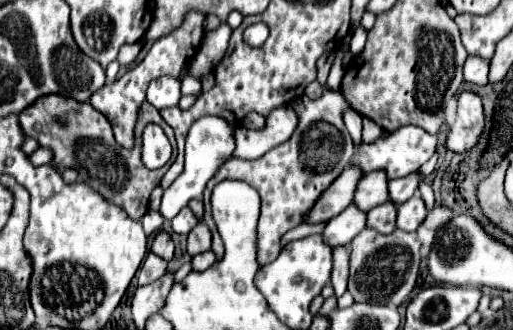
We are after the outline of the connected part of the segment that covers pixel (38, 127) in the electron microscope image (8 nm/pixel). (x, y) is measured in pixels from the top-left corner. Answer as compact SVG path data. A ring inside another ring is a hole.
M44 95L36 99L30 107L20 113L20 125L26 137L34 137L40 147L50 147L54 151L54 165L58 169L72 167L80 173L82 181L88 183L96 193L100 193L106 201L122 207L134 221L140 221L148 211L148 199L156 185L160 185L162 175L175 161L178 151L173 129L160 117L159 110L154 109L148 101L142 103L138 109L138 125L134 133L134 147L124 149L116 143L110 121L100 113L94 111L88 103L78 103L76 99L64 99L62 95ZM146 123L154 123L162 127L167 133L172 145L172 157L156 171L142 167L140 149L142 149L142 127Z

